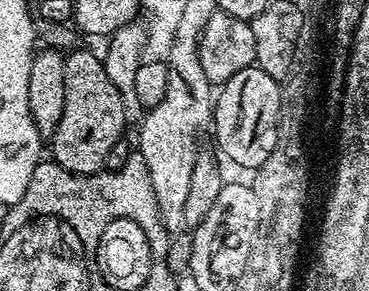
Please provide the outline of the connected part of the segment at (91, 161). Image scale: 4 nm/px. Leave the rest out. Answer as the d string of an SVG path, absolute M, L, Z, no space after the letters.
M76 49L65 56L64 91L62 119L58 119L58 127L50 134L51 160L71 173L99 173L105 168L111 148L124 136L122 96L110 83L103 60L87 49Z

